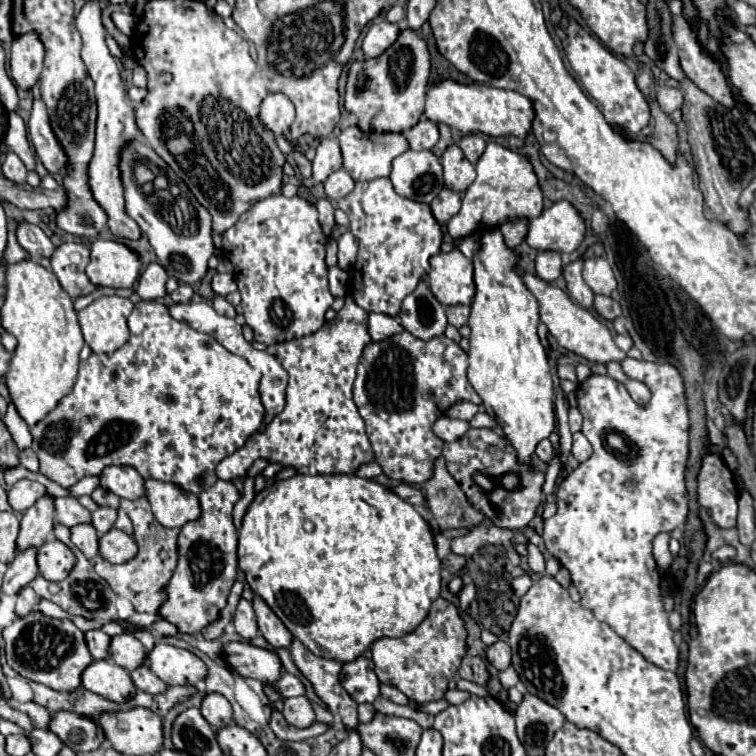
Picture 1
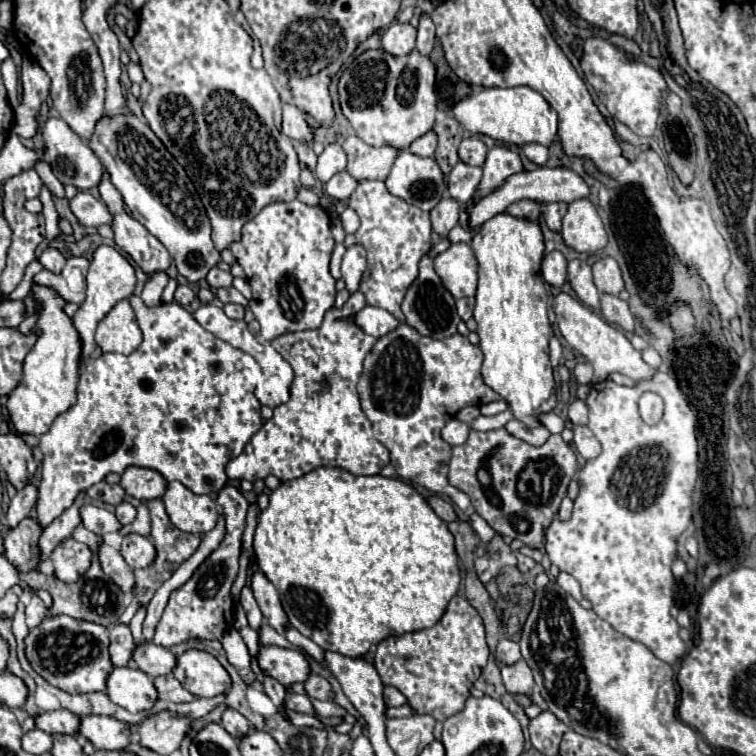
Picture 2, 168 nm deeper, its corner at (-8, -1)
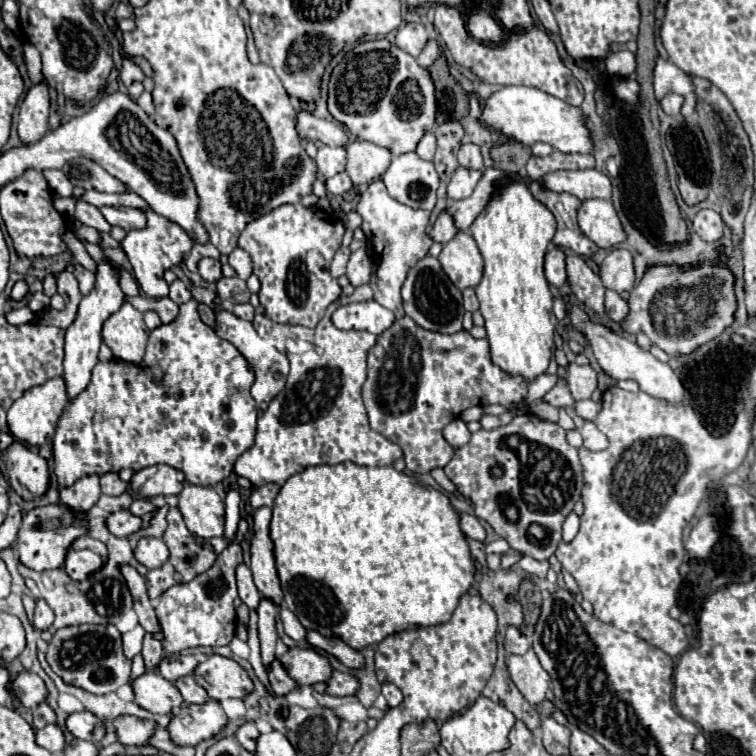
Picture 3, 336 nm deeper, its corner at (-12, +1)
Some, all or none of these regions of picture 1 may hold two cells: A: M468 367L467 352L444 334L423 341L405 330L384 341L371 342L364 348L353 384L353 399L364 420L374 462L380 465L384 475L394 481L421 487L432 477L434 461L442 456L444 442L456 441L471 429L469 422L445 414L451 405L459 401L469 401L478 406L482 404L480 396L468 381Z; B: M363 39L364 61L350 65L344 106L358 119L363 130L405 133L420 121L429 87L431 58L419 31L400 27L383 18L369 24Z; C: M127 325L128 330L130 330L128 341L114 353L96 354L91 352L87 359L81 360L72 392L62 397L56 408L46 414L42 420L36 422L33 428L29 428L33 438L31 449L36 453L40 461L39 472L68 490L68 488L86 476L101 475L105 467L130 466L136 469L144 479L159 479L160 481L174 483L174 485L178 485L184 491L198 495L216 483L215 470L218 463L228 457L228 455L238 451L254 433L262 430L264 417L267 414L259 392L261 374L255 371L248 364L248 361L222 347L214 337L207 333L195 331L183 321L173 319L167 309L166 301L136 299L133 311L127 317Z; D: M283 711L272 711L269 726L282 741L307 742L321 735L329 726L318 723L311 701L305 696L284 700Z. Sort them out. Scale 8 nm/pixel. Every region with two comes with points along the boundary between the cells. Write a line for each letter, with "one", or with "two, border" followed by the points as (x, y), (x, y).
A: two, border (444, 414), (432, 426), (432, 431), (443, 442)
B: two, border (401, 27), (392, 44), (377, 56), (365, 58)
C: one
D: two, border (282, 712), (282, 716), (290, 724), (298, 728), (305, 728), (316, 721)

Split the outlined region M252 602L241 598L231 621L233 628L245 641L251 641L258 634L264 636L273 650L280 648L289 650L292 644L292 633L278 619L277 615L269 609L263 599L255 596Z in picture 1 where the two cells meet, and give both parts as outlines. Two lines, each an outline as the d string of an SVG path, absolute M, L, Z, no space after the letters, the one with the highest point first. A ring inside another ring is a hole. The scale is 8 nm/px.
M258 596L253 598L251 603L256 612L259 634L264 636L264 640L268 641L273 650L280 648L289 650L293 640L292 633L288 632L286 626L282 624L272 609L269 609L263 599Z
M244 598L240 599L231 624L236 633L245 641L251 641L259 634L256 612L254 612L254 606L250 601Z

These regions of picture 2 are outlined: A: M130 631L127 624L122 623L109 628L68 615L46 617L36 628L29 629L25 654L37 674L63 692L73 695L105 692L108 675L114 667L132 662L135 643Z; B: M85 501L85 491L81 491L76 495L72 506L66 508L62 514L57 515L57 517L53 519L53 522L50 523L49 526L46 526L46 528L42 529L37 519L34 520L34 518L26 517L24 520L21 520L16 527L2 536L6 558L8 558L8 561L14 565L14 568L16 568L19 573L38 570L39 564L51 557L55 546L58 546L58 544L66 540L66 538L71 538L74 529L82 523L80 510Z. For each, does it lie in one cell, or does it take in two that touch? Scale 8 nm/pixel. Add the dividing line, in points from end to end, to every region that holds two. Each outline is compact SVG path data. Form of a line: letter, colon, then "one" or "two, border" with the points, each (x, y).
A: two, border (111, 628), (108, 634), (108, 652), (110, 660), (115, 666)
B: two, border (43, 529), (38, 541), (39, 559), (41, 561)

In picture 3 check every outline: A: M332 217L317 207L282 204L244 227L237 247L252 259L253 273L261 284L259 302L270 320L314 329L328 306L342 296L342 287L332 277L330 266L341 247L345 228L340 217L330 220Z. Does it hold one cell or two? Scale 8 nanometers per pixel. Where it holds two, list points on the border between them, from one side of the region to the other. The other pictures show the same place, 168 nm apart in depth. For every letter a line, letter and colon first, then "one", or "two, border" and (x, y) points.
A: one

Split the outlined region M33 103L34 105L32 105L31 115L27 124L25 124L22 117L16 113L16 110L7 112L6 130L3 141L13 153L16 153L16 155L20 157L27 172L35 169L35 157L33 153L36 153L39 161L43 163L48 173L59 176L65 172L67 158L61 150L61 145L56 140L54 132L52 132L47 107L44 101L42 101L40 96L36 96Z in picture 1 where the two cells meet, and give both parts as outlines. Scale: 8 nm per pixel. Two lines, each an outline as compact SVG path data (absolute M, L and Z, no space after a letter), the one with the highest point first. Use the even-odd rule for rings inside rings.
M36 96L33 103L30 118L27 121L32 150L48 173L59 176L65 172L67 158L52 132L44 101L40 96Z
M16 110L6 114L6 130L3 138L5 144L16 153L24 163L27 172L35 169L35 157L32 150L32 144L27 132L27 124L22 117L16 113Z

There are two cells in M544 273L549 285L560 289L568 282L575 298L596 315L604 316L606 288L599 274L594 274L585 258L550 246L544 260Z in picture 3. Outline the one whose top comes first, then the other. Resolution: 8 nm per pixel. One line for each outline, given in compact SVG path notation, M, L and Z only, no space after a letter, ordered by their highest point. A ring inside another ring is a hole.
M550 246L544 260L544 273L549 285L560 289L567 282L567 253L560 247Z
M568 253L566 257L567 282L575 298L596 315L604 316L606 288L599 274L594 274L585 258Z

